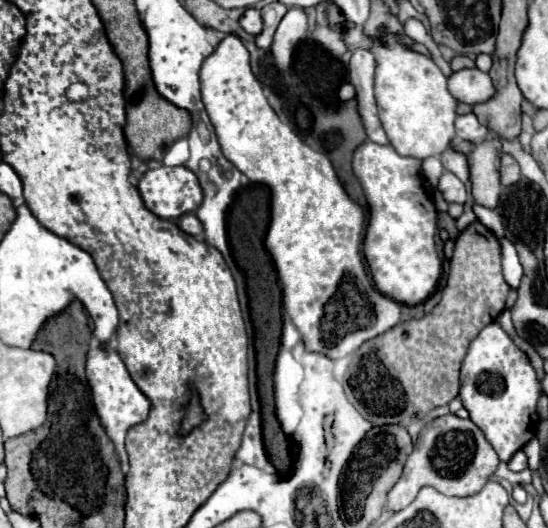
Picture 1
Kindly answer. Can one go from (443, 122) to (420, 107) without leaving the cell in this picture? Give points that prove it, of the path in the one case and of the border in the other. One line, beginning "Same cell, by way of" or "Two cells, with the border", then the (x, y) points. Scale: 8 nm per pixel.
Same cell, by way of (431, 117)

